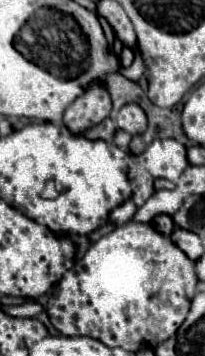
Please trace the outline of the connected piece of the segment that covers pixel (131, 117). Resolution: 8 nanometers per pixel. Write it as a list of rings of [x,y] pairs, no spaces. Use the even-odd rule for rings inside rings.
[[[129,103],[125,105],[119,115],[117,115],[117,127],[131,133],[131,135],[137,135],[137,133],[143,133],[147,129],[147,117],[143,113],[143,109],[137,105],[137,103]]]

